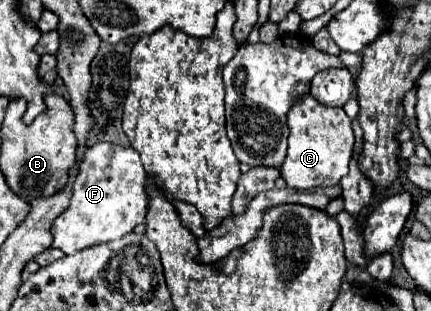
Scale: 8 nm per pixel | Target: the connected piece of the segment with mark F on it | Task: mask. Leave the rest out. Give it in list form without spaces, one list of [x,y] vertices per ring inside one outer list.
[[[98,143],[98,145],[86,149],[84,161],[80,165],[80,173],[74,181],[72,203],[54,221],[54,227],[52,227],[54,241],[50,247],[56,247],[66,255],[74,255],[86,247],[120,239],[126,233],[130,233],[136,225],[144,223],[146,211],[148,211],[148,175],[142,167],[140,155],[136,151],[132,151],[130,147],[120,147],[120,145],[112,145],[112,143]]]

